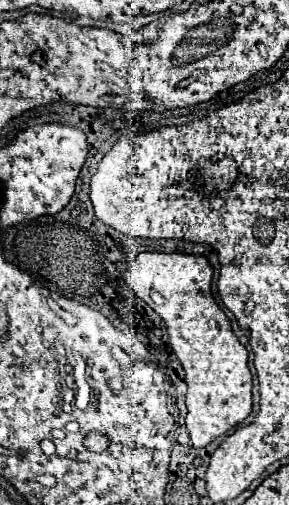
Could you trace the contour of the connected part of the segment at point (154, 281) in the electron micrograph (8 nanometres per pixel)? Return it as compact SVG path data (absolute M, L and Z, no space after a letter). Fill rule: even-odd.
M140 253L126 275L134 293L166 323L170 345L186 371L186 427L196 449L228 433L252 413L248 351L232 333L230 319L212 295L212 265L206 257L182 253Z

